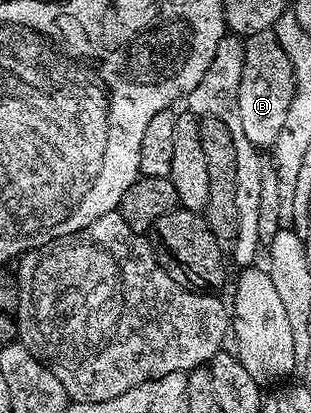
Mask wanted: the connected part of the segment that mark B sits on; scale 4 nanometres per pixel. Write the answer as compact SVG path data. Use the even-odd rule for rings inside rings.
M275 29L263 30L262 32L254 32L244 38L244 63L242 64L242 84L238 84L238 117L242 119L242 132L246 132L246 140L250 140L250 144L254 144L257 148L271 148L278 138L278 134L282 130L282 126L286 121L287 108L290 106L291 98L295 93L295 76L292 74L290 59L283 51L283 46L279 42L279 36Z

